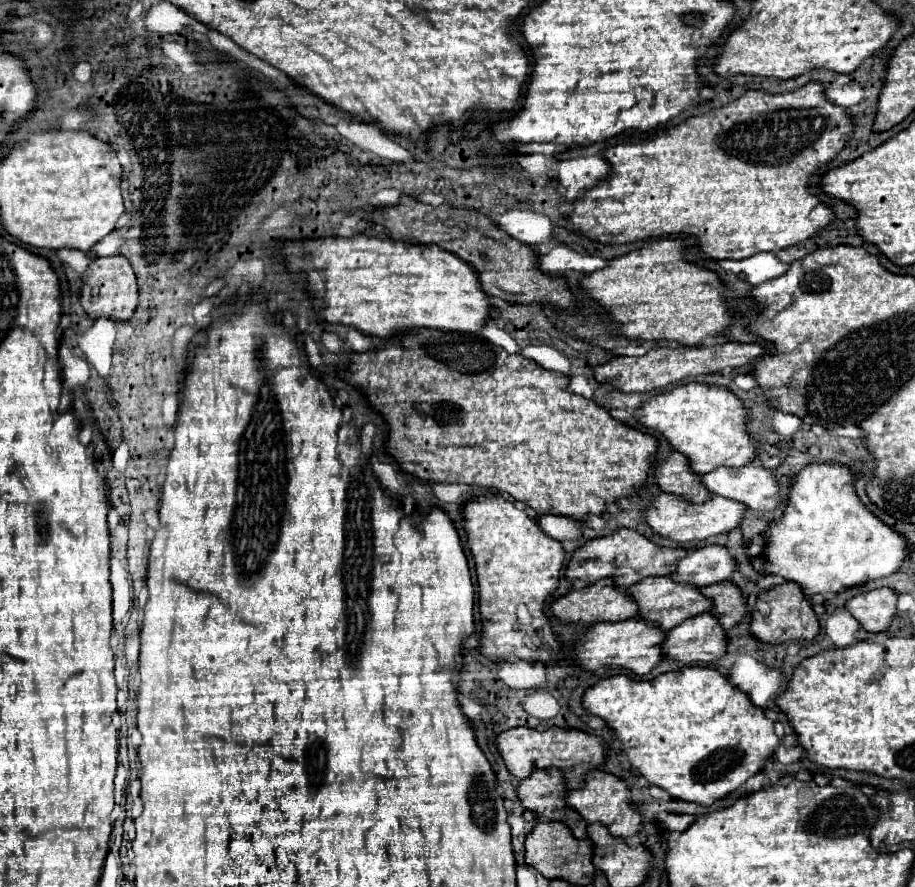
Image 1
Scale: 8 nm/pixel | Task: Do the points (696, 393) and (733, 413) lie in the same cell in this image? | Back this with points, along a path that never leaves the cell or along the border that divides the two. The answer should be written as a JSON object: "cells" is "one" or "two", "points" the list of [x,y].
{"cells":"one","points":[[701,402]]}

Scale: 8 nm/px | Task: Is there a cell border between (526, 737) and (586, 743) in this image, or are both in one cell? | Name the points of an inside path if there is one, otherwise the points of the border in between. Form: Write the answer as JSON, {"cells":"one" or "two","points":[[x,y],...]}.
{"cells":"one","points":[[539,745],[549,734]]}

